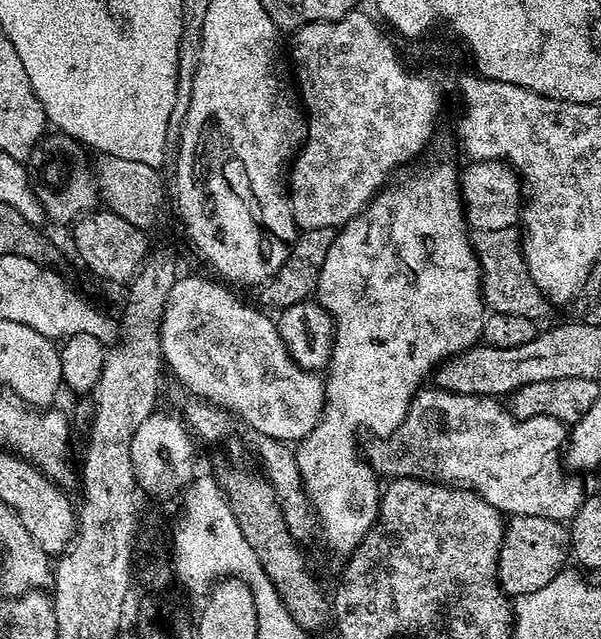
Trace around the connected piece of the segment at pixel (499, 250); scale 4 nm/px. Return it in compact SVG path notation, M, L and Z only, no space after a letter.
M515 227L477 235L474 247L480 259L480 285L484 303L492 312L520 315L533 320L540 320L547 314L549 303L529 277L522 236Z

